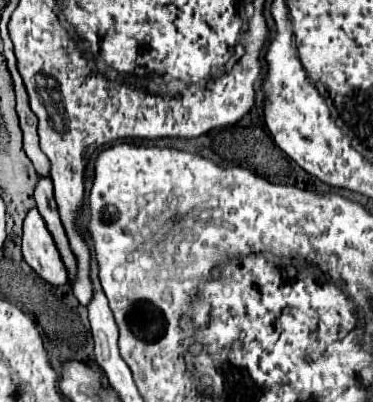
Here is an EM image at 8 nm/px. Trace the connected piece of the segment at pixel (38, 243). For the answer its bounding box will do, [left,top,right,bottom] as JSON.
[23,208,67,286]

